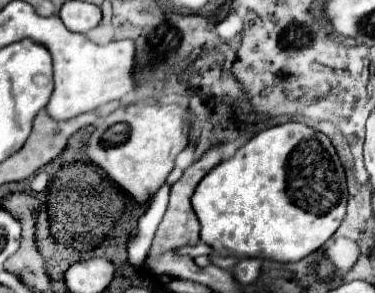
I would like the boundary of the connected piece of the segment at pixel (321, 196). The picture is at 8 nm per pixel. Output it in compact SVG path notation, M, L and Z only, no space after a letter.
M287 122L253 136L237 154L211 170L193 194L193 210L201 222L201 240L223 256L271 258L297 262L321 248L341 226L347 208L343 164L331 140L303 122Z

